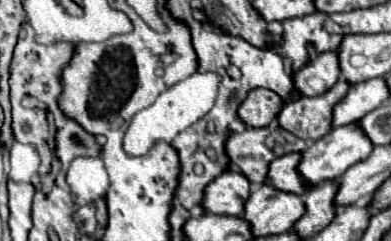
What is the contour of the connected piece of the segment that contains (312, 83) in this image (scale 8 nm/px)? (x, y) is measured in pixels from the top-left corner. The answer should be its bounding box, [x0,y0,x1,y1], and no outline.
[293,53,339,97]

